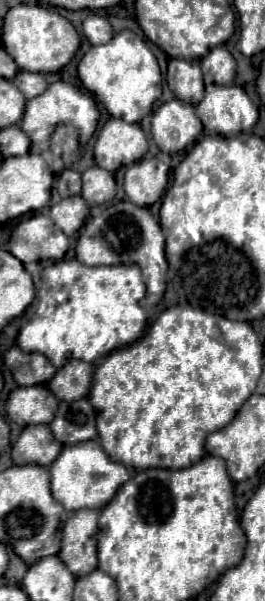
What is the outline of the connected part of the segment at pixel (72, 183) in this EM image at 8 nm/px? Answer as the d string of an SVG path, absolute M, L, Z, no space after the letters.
M64 170L60 176L58 176L58 192L62 198L66 196L76 196L80 194L80 188L82 188L82 182L80 182L80 174L74 172L74 170Z

